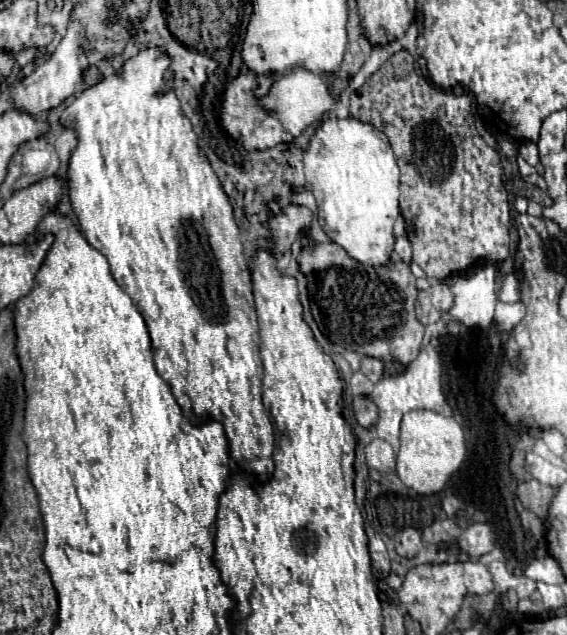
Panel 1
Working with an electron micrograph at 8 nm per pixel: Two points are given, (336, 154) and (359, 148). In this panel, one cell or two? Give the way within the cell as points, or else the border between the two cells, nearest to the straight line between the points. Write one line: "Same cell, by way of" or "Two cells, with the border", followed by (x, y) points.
Same cell, by way of (348, 153)

